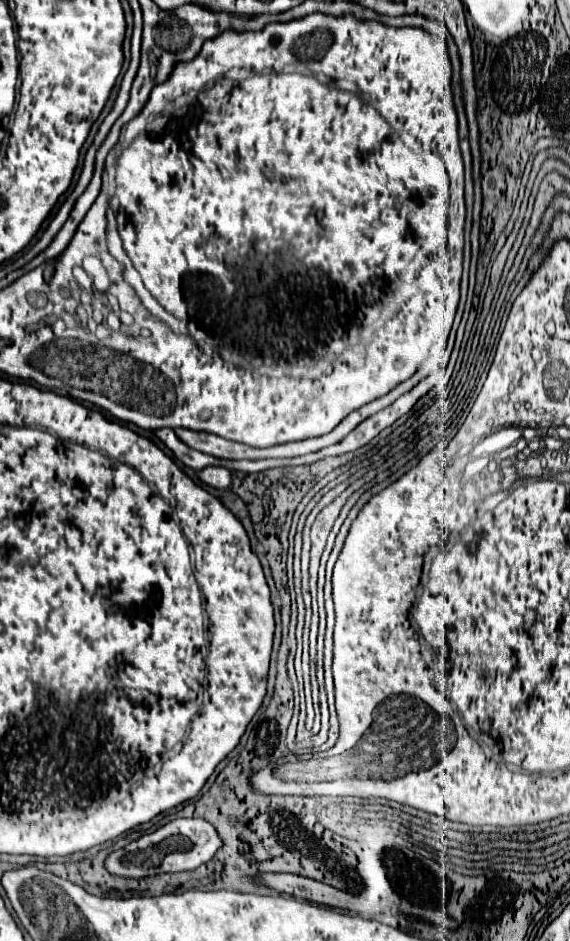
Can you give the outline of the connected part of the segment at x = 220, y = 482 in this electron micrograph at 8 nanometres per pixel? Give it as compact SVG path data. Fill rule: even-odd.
M205 467L199 473L199 479L215 489L227 489L231 485L231 473L225 467Z

